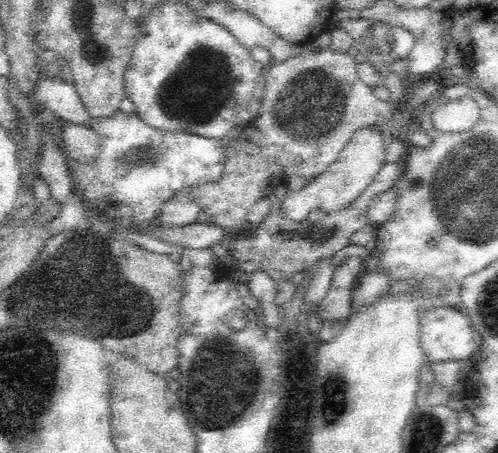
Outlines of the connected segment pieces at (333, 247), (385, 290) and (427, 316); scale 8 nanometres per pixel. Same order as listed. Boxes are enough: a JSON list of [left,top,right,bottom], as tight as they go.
[[228,160,401,284],[352,271,389,311],[420,303,478,363]]

